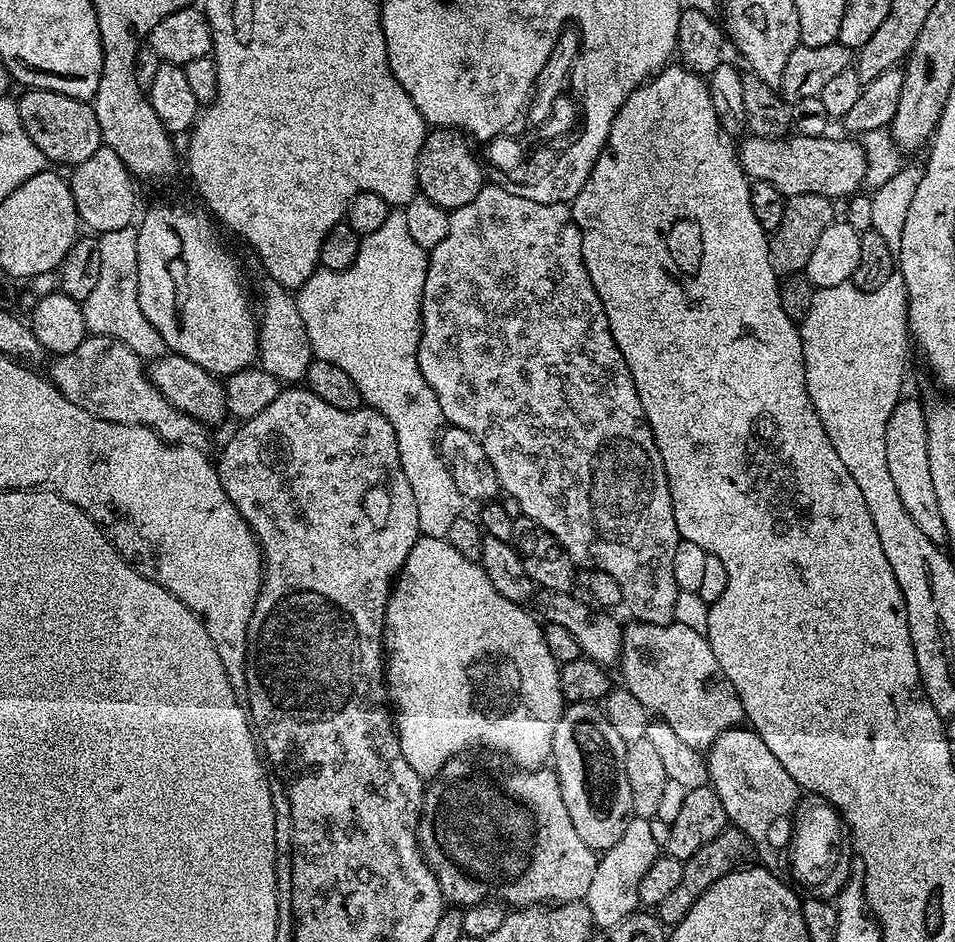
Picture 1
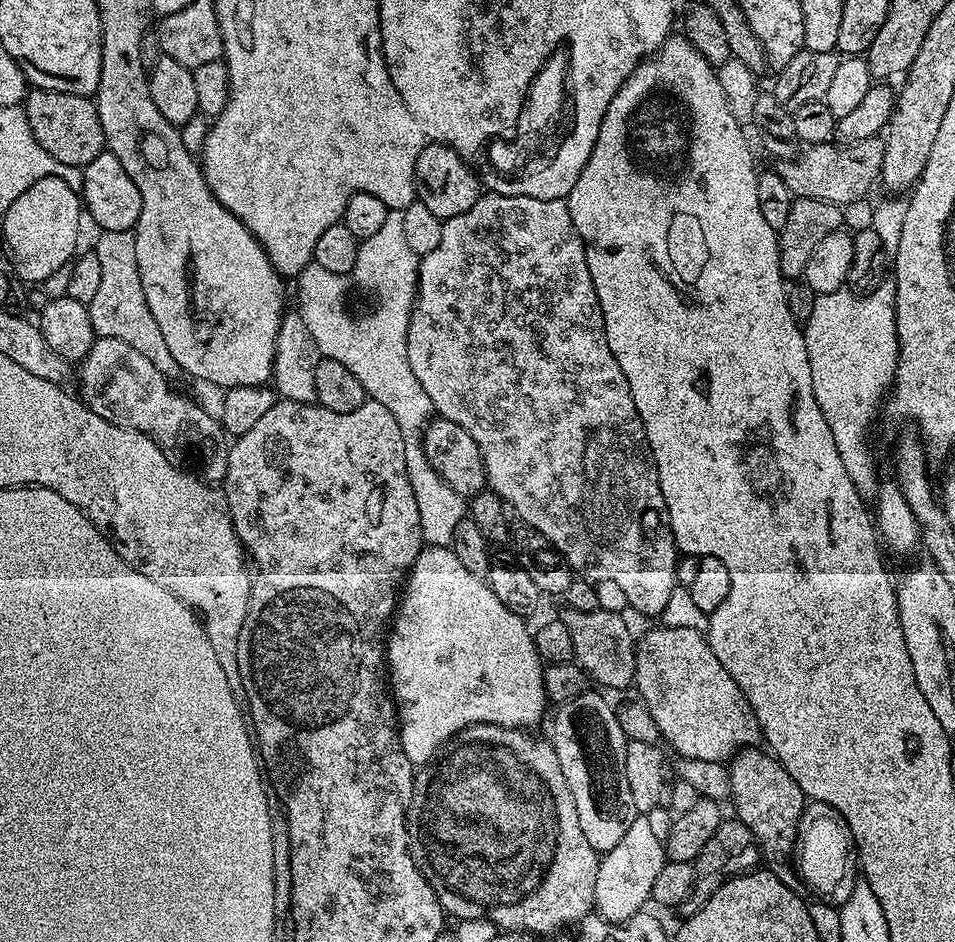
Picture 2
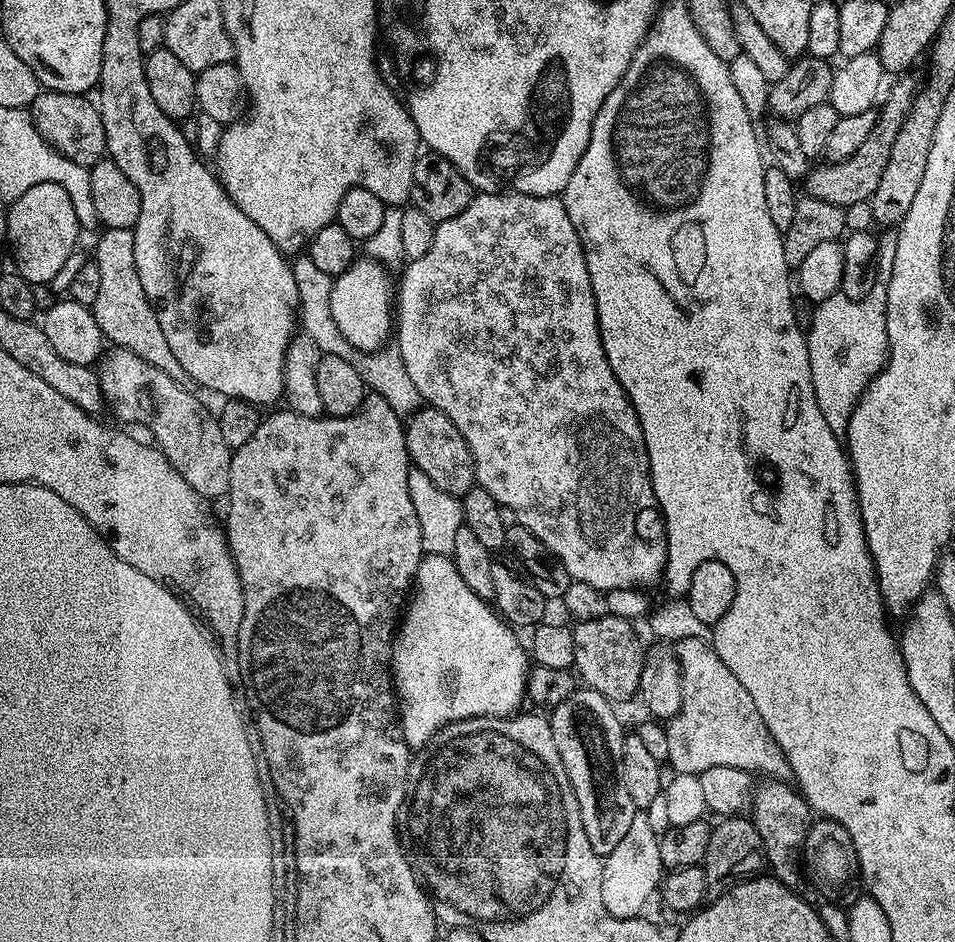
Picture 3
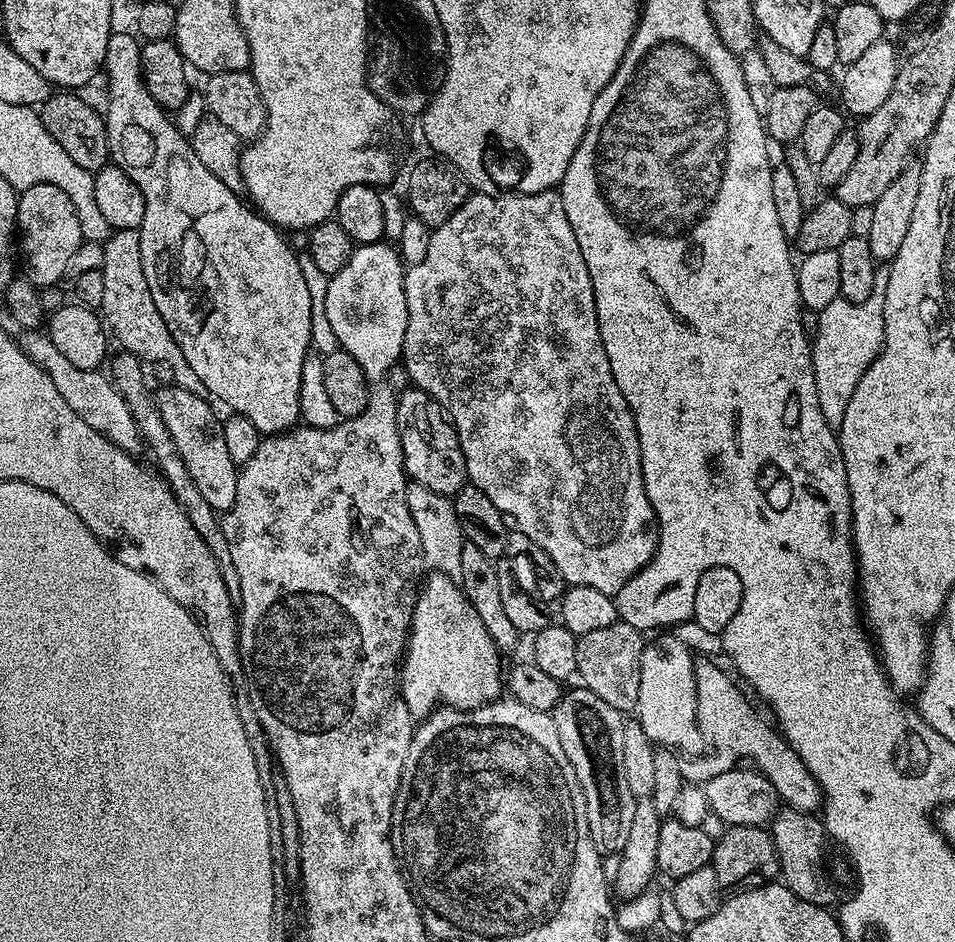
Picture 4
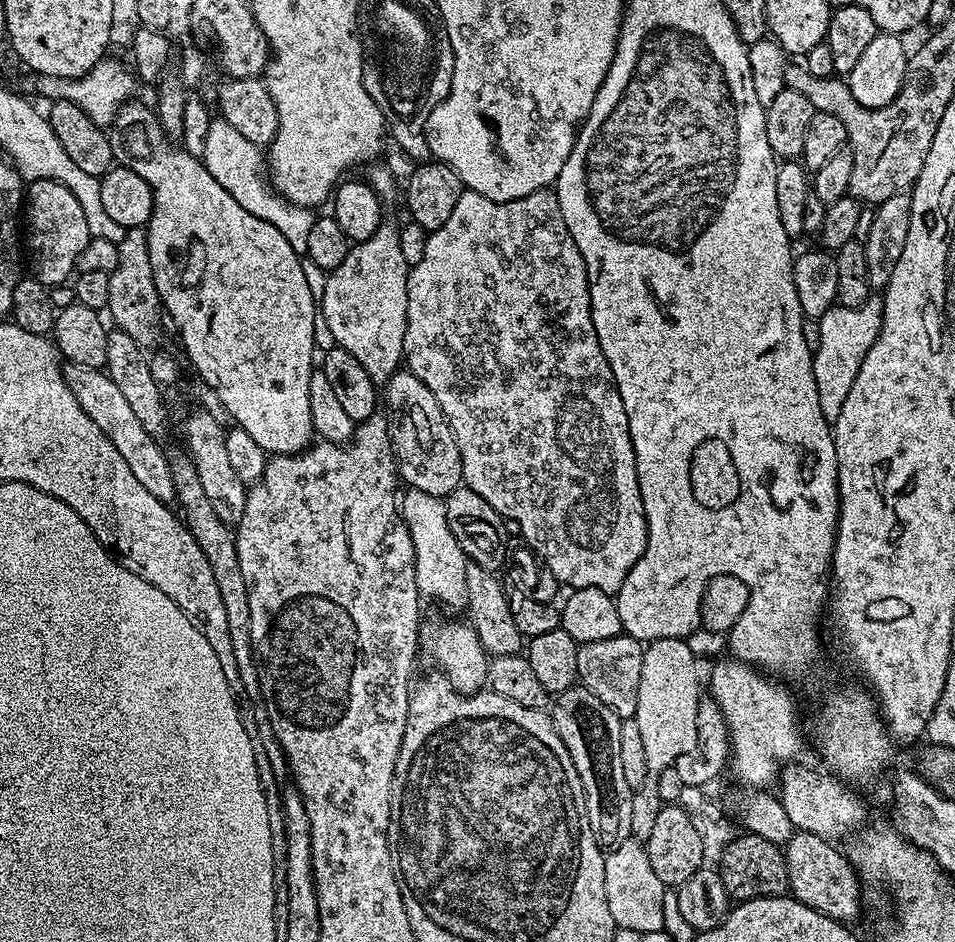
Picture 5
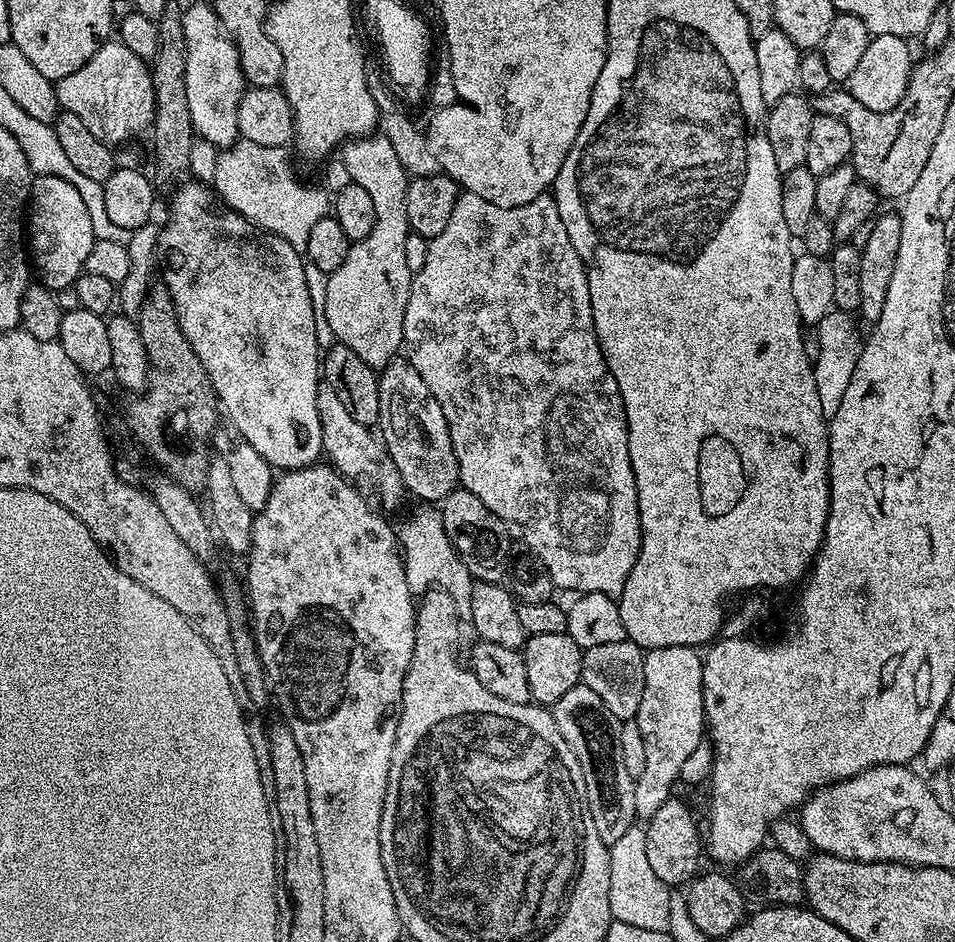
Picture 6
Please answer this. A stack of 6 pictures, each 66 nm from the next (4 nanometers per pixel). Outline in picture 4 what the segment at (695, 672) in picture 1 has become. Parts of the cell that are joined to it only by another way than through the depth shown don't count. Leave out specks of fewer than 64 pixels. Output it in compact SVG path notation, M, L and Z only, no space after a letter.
M712 658L696 660L696 725L700 727L704 746L700 756L681 759L680 773L684 780L690 784L705 784L714 776L737 767L738 762L751 762L755 771L775 786L776 795L787 807L815 813L822 804L818 782L779 731L752 709L751 702L740 693L741 685L735 679L732 681L715 662Z

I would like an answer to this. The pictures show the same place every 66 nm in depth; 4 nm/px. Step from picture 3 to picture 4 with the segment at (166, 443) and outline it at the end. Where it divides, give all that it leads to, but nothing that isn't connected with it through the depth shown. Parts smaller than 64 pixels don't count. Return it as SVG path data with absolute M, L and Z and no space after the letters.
M175 386L157 391L154 399L162 414L162 422L166 422L166 430L174 440L178 454L182 454L182 462L190 470L190 478L194 478L194 486L198 486L202 498L206 498L206 502L210 502L210 506L218 514L230 511L234 506L234 494L238 494L238 465L231 460L230 453L226 450L221 417L216 417L216 412L208 405L210 403L207 399Z

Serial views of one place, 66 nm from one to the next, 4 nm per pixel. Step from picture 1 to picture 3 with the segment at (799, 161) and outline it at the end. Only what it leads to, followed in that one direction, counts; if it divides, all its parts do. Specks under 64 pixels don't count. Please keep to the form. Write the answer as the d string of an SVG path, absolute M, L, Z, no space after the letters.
M904 74L892 88L884 109L879 109L878 119L874 130L870 130L870 138L862 142L858 154L846 158L841 164L831 162L821 163L821 168L813 167L803 181L802 188L805 193L822 202L837 204L838 207L846 209L852 203L871 201L874 190L878 190L878 182L882 182L882 174L886 170L886 164L890 162L890 152L894 150L894 142L898 138L898 130L902 126L904 117L912 108L912 99L916 97L918 84L911 80L911 75Z

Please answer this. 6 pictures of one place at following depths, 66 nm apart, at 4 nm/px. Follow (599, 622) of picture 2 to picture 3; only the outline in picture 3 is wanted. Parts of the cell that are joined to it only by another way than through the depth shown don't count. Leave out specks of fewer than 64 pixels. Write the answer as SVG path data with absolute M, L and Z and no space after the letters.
M611 614L579 622L572 628L575 675L587 687L613 702L628 700L640 692L646 648L640 645L640 636L632 628L635 628L633 621Z

